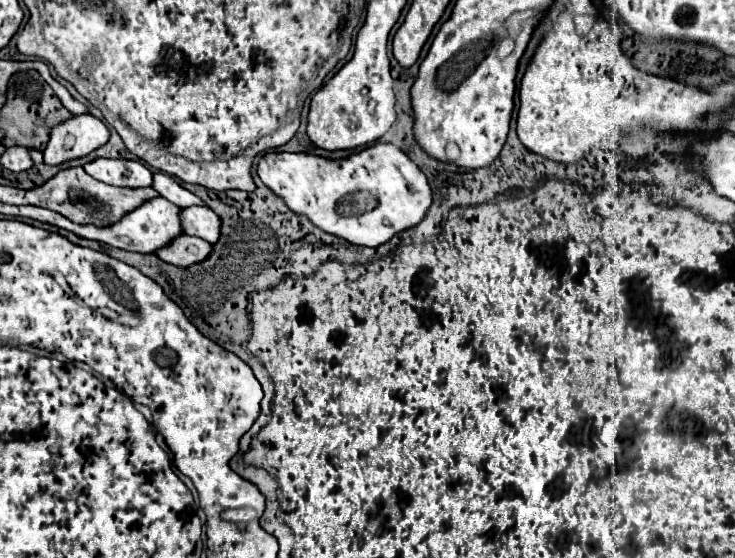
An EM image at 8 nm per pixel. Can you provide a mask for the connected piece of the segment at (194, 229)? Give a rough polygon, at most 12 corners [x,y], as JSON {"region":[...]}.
{"region":[[208,206],[182,210],[188,236],[216,244],[222,222]]}

